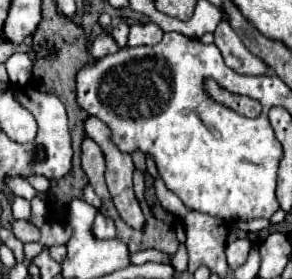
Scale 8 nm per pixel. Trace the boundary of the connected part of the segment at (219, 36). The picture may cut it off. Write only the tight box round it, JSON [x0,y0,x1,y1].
[215,19,267,73]

